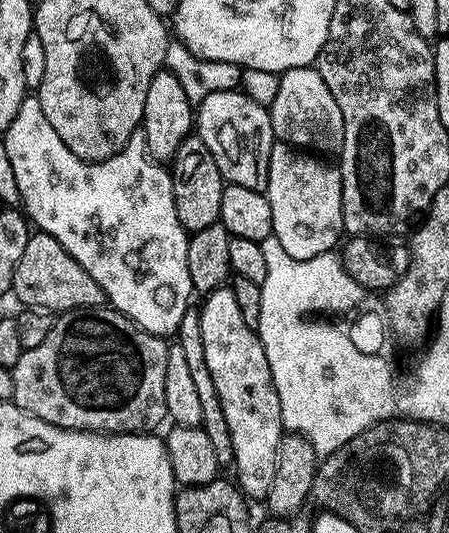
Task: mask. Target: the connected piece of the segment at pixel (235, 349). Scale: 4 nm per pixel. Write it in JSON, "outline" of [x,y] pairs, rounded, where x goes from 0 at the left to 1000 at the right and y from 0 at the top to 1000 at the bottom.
{"outline":[[[510,535],[474,544],[448,565],[441,598],[445,630],[454,630],[454,675],[463,683],[463,698],[472,698],[472,720],[481,720],[481,735],[490,743],[490,765],[499,765],[499,788],[508,788],[508,811],[517,818],[521,850],[517,882],[523,889],[519,895],[526,899],[530,917],[550,936],[588,938],[615,893],[615,848],[624,841],[624,826],[633,812],[624,780],[624,743],[615,743],[615,720],[606,720],[606,690],[597,690],[597,668],[575,634],[572,617],[543,608],[543,593],[526,572],[526,555],[517,555]]]}

